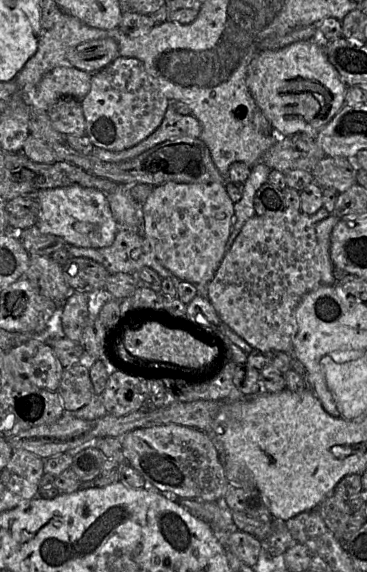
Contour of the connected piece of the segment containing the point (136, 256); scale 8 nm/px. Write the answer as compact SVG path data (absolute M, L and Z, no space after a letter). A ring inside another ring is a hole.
M120 228L108 247L84 248L67 245L65 249L72 258L87 258L101 264L110 275L136 275L141 268L149 267L162 279L175 277L160 264L141 232Z

